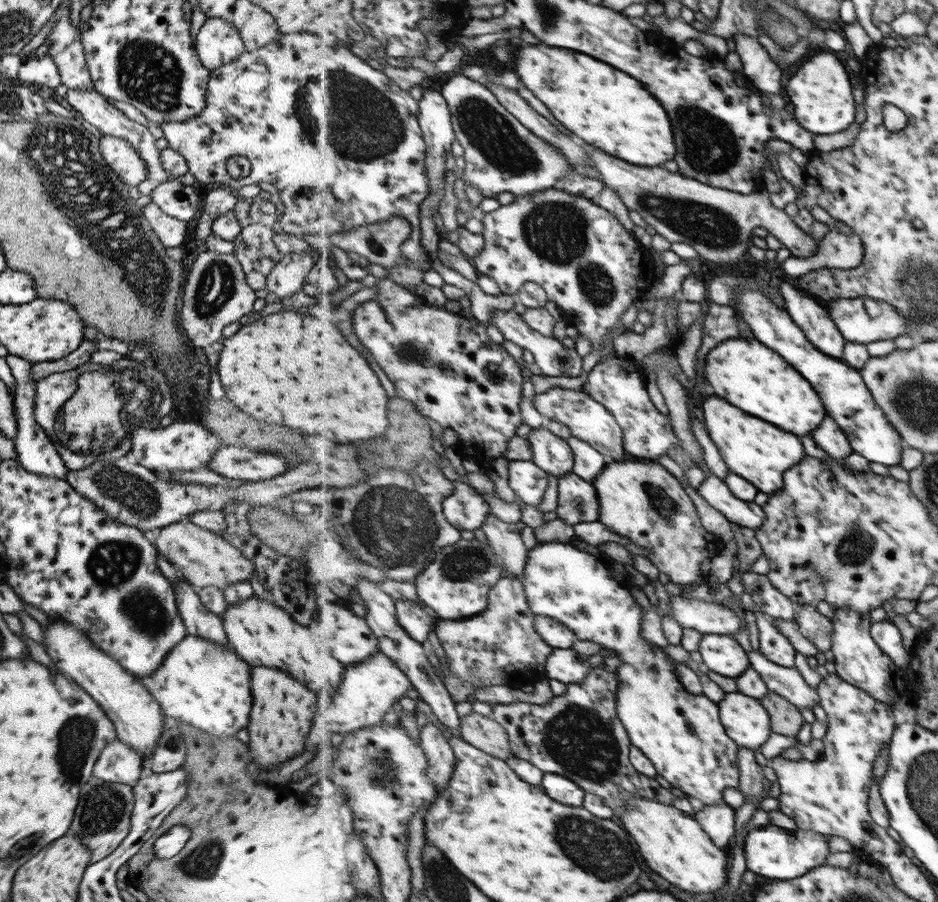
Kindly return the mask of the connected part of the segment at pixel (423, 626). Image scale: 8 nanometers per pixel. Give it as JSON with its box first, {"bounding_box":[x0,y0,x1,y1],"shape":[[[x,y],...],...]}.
{"bounding_box":[396,601,438,643],"shape":[[[396,601],[397,619],[399,625],[403,627],[411,638],[417,642],[427,643],[431,628],[436,628],[438,624],[438,616],[433,618],[425,612],[427,608],[422,608],[421,605],[413,601]]]}

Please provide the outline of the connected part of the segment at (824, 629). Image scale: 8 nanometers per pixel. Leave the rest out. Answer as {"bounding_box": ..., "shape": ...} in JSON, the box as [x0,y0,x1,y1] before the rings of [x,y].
{"bounding_box":[796,604,835,651],"shape":[[[815,604],[799,605],[796,620],[799,623],[800,631],[821,651],[831,648],[831,632],[835,625],[827,616],[823,616],[817,610]]]}

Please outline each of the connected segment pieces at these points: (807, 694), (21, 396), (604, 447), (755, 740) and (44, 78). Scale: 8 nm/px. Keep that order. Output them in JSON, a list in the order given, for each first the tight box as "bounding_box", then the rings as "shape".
[{"bounding_box":[749,650,820,710],"shape":[[[752,650],[749,657],[750,666],[756,669],[770,691],[784,696],[799,708],[813,710],[816,704],[820,704],[818,689],[806,681],[799,669],[775,664],[761,650]]]},{"bounding_box":[4,354,68,478],"shape":[[[14,354],[4,357],[7,366],[10,368],[13,377],[13,396],[12,405],[16,410],[16,436],[13,439],[16,452],[15,460],[21,468],[24,468],[29,474],[37,474],[37,476],[49,476],[53,478],[64,478],[67,475],[68,468],[65,468],[64,462],[61,460],[59,453],[54,449],[51,441],[47,438],[43,429],[35,422],[33,416],[35,381],[31,378],[31,365],[28,360],[19,358]]]},{"bounding_box":[535,390,629,461],"shape":[[[549,390],[547,398],[539,398],[541,404],[535,404],[535,408],[549,416],[551,420],[557,420],[571,428],[573,436],[579,436],[592,444],[599,452],[612,456],[615,461],[625,461],[629,454],[626,451],[626,434],[618,423],[618,418],[598,400],[580,390]]]},{"bounding_box":[719,692,774,751],"shape":[[[730,692],[719,706],[726,732],[739,746],[759,751],[770,740],[774,732],[771,715],[760,699]]]},{"bounding_box":[16,56,60,89],"shape":[[[47,56],[33,60],[24,58],[21,66],[19,66],[16,81],[37,84],[37,86],[48,86],[52,89],[60,84],[57,66]]]}]

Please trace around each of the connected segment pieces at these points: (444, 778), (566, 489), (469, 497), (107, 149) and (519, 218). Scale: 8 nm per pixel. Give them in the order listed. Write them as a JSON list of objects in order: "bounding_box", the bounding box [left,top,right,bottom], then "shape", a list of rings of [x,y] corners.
[{"bounding_box":[420,721,456,792],"shape":[[[435,721],[429,722],[421,728],[420,745],[429,759],[428,777],[441,792],[449,786],[455,767],[456,754],[444,732],[436,726]]]},{"bounding_box":[558,474,601,524],"shape":[[[577,474],[558,478],[559,519],[567,524],[596,522],[601,516],[601,503],[593,483],[583,480]]]},{"bounding_box":[444,481,491,531],"shape":[[[455,481],[455,492],[444,500],[444,516],[459,531],[481,529],[491,512],[485,498],[463,481]]]},{"bounding_box":[98,134,148,187],"shape":[[[102,134],[98,149],[104,163],[116,174],[119,182],[132,187],[148,177],[144,160],[125,140]]]},{"bounding_box":[471,187,659,352],"shape":[[[554,187],[547,191],[535,192],[533,195],[515,196],[512,203],[501,205],[494,211],[482,214],[481,219],[485,225],[482,235],[486,240],[486,247],[471,260],[471,264],[477,270],[478,275],[490,276],[499,284],[503,294],[514,296],[517,296],[519,290],[527,282],[537,282],[548,294],[548,300],[553,301],[563,310],[564,320],[572,324],[579,334],[586,336],[592,342],[594,352],[602,352],[608,346],[607,343],[604,343],[608,340],[607,336],[621,324],[621,318],[629,310],[629,306],[633,305],[637,299],[646,296],[646,293],[653,288],[654,283],[658,280],[659,272],[655,260],[651,257],[652,250],[643,247],[609,210],[601,208],[592,199],[578,197]]]}]

